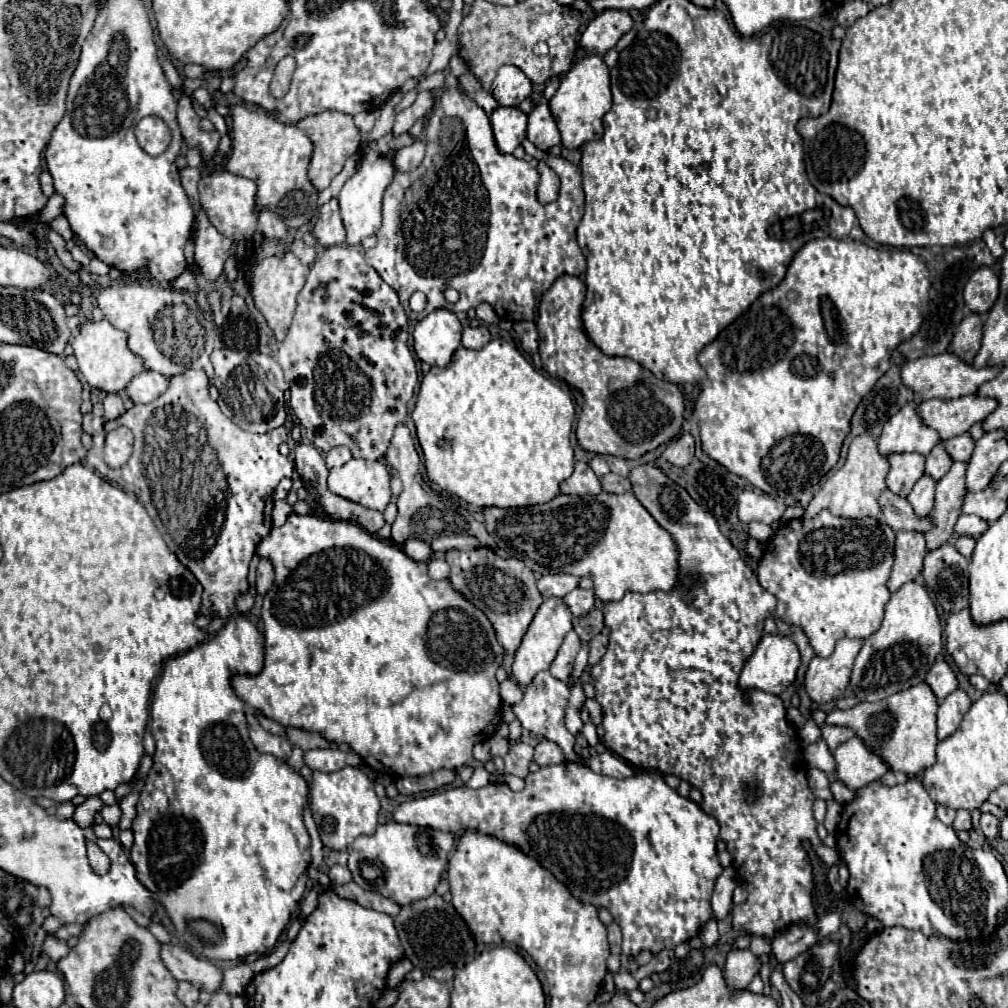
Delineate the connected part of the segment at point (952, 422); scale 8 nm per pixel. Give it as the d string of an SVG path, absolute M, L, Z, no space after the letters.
M969 394L953 400L925 400L919 406L923 422L939 432L943 440L965 434L975 422L985 420L997 408L995 398L983 398L979 394Z

